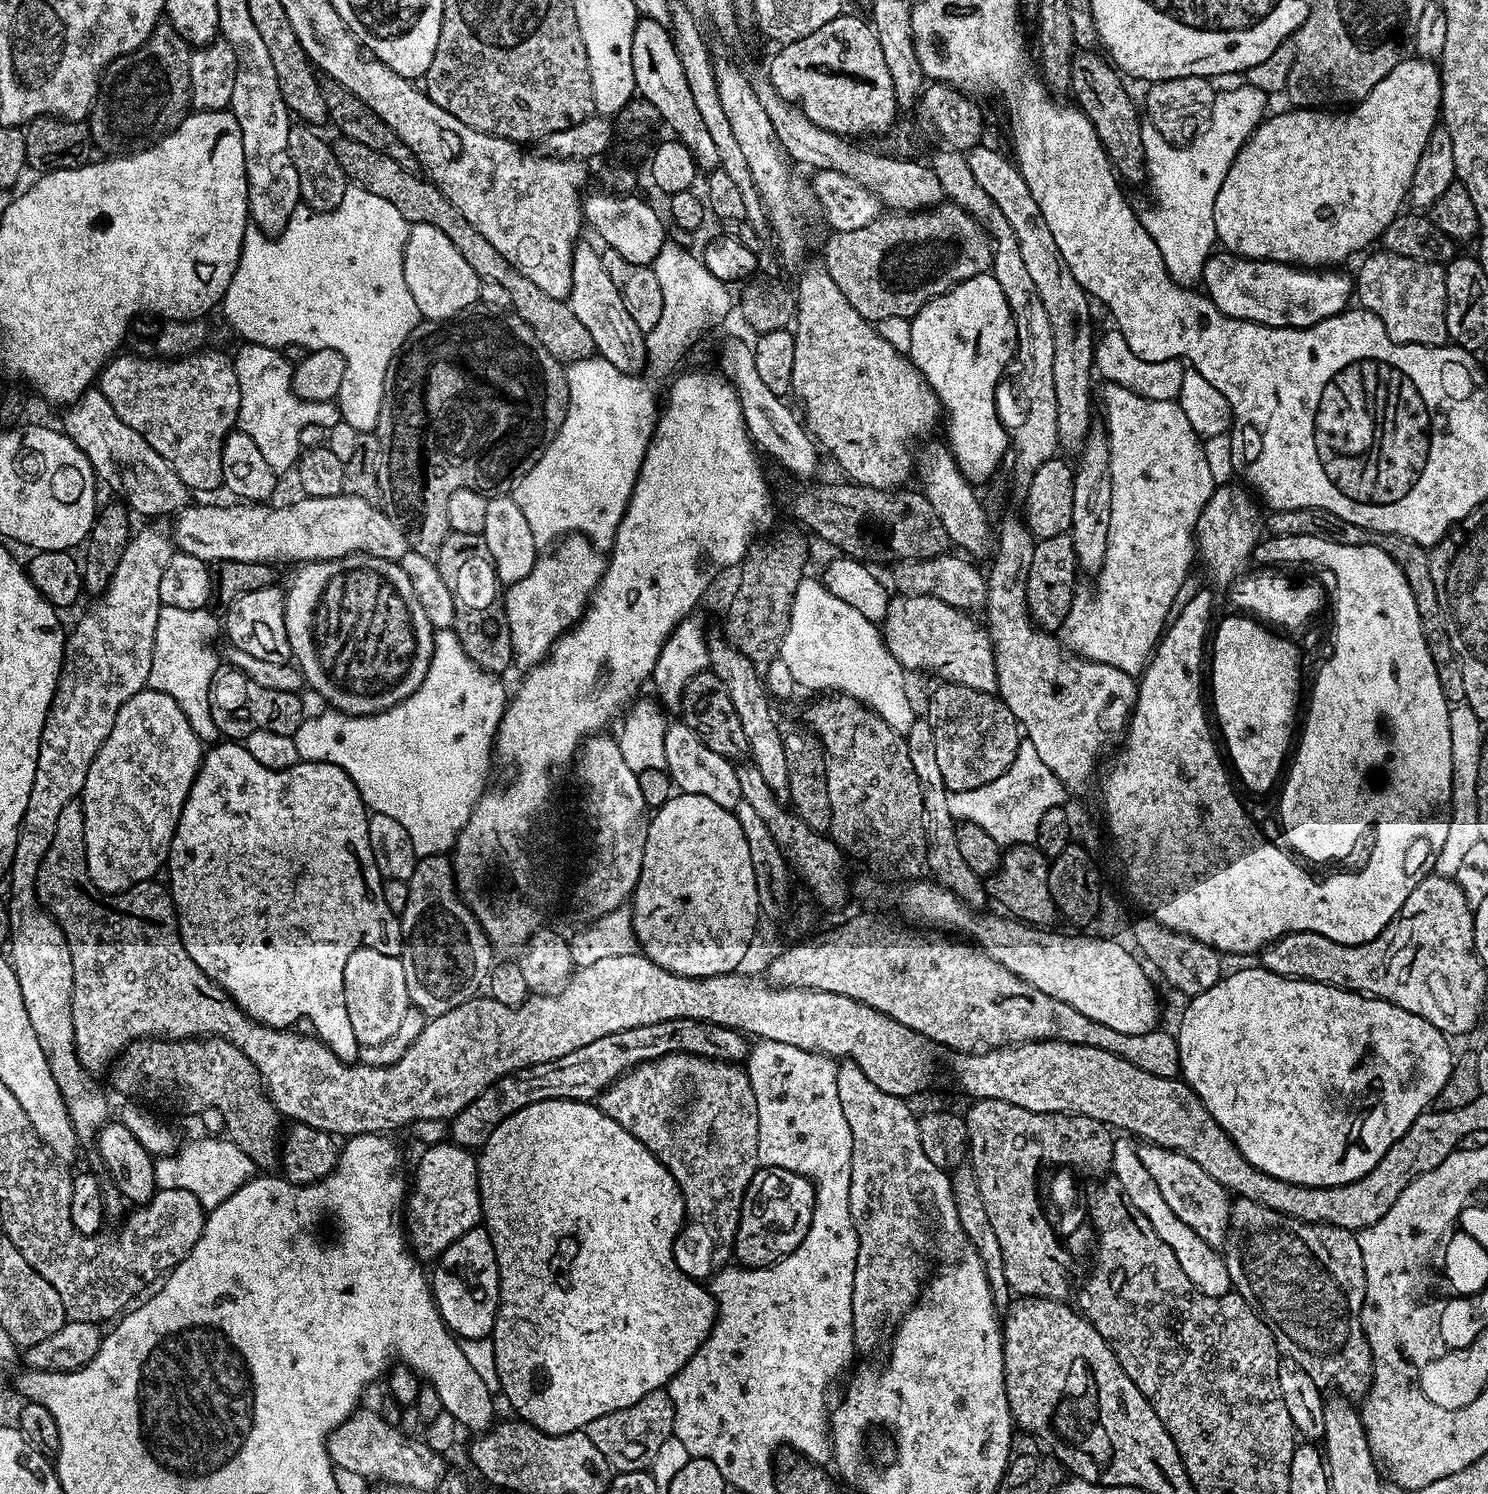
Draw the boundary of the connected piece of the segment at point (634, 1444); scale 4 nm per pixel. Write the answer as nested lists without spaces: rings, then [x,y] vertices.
[[[667,1391],[651,1392],[634,1406],[626,1406],[622,1410],[614,1410],[610,1414],[602,1414],[602,1418],[594,1418],[587,1426],[590,1442],[598,1446],[602,1458],[610,1462],[616,1472],[643,1472],[651,1469],[656,1461],[661,1459],[664,1443],[673,1439],[676,1427],[674,1426],[674,1402]]]

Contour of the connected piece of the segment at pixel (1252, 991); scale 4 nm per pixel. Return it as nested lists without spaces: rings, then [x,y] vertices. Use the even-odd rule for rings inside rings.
[[[1240,968],[1237,972],[1221,975],[1220,980],[1210,990],[1202,990],[1202,994],[1191,997],[1187,1001],[1184,1013],[1180,1016],[1180,1025],[1174,1028],[1178,1054],[1180,1055],[1180,1076],[1184,1083],[1198,1094],[1202,1106],[1210,1110],[1214,1122],[1226,1130],[1226,1134],[1234,1142],[1236,1149],[1258,1170],[1262,1170],[1270,1178],[1280,1178],[1282,1182],[1290,1182],[1307,1188],[1333,1188],[1362,1178],[1365,1172],[1372,1169],[1373,1164],[1380,1161],[1390,1146],[1429,1107],[1428,1104],[1437,1099],[1446,1086],[1446,1078],[1450,1078],[1450,1070],[1454,1063],[1454,1051],[1449,1037],[1434,1027],[1426,1018],[1418,1014],[1410,1014],[1410,1010],[1402,1010],[1402,1006],[1394,1006],[1385,1000],[1377,1000],[1374,996],[1365,996],[1359,992],[1348,992],[1344,988],[1335,988],[1313,980],[1292,980],[1288,976],[1279,976],[1269,968]]]

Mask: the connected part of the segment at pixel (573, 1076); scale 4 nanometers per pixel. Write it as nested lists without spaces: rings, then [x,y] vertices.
[[[670,1018],[670,1022],[658,1022],[654,1026],[634,1026],[634,1030],[606,1034],[606,1038],[597,1038],[595,1042],[581,1046],[562,1058],[554,1058],[554,1062],[538,1062],[538,1066],[526,1066],[494,1082],[450,1122],[451,1139],[469,1150],[483,1149],[490,1134],[494,1134],[496,1127],[510,1118],[510,1114],[534,1102],[547,1100],[595,1101],[618,1077],[625,1076],[639,1064],[675,1052],[685,1052],[707,1060],[744,1062],[750,1053],[750,1040],[745,1033],[736,1032],[733,1028],[694,1018]]]

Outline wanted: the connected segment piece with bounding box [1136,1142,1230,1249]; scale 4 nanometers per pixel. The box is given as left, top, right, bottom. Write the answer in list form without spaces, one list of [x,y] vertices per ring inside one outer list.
[[[1147,1142],[1137,1147],[1138,1158],[1142,1158],[1142,1166],[1146,1166],[1146,1174],[1154,1178],[1154,1186],[1162,1190],[1162,1198],[1166,1198],[1166,1206],[1198,1234],[1209,1246],[1219,1249],[1228,1238],[1228,1210],[1230,1207],[1230,1193],[1223,1188],[1194,1158],[1186,1158],[1186,1154],[1175,1152],[1172,1148],[1163,1148],[1157,1144]]]

